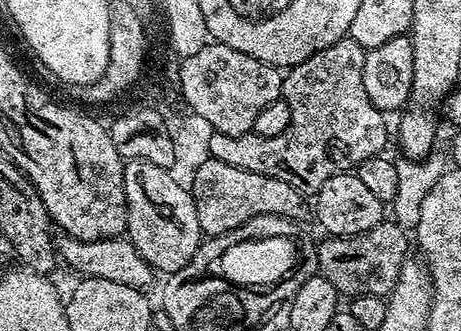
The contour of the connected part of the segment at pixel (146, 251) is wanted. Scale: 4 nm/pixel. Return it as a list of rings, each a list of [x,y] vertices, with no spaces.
[[[133,159],[123,165],[126,232],[137,253],[141,253],[156,272],[181,270],[198,253],[199,242],[205,239],[194,194],[188,188],[186,191],[171,174],[168,168],[153,165],[146,159]]]

